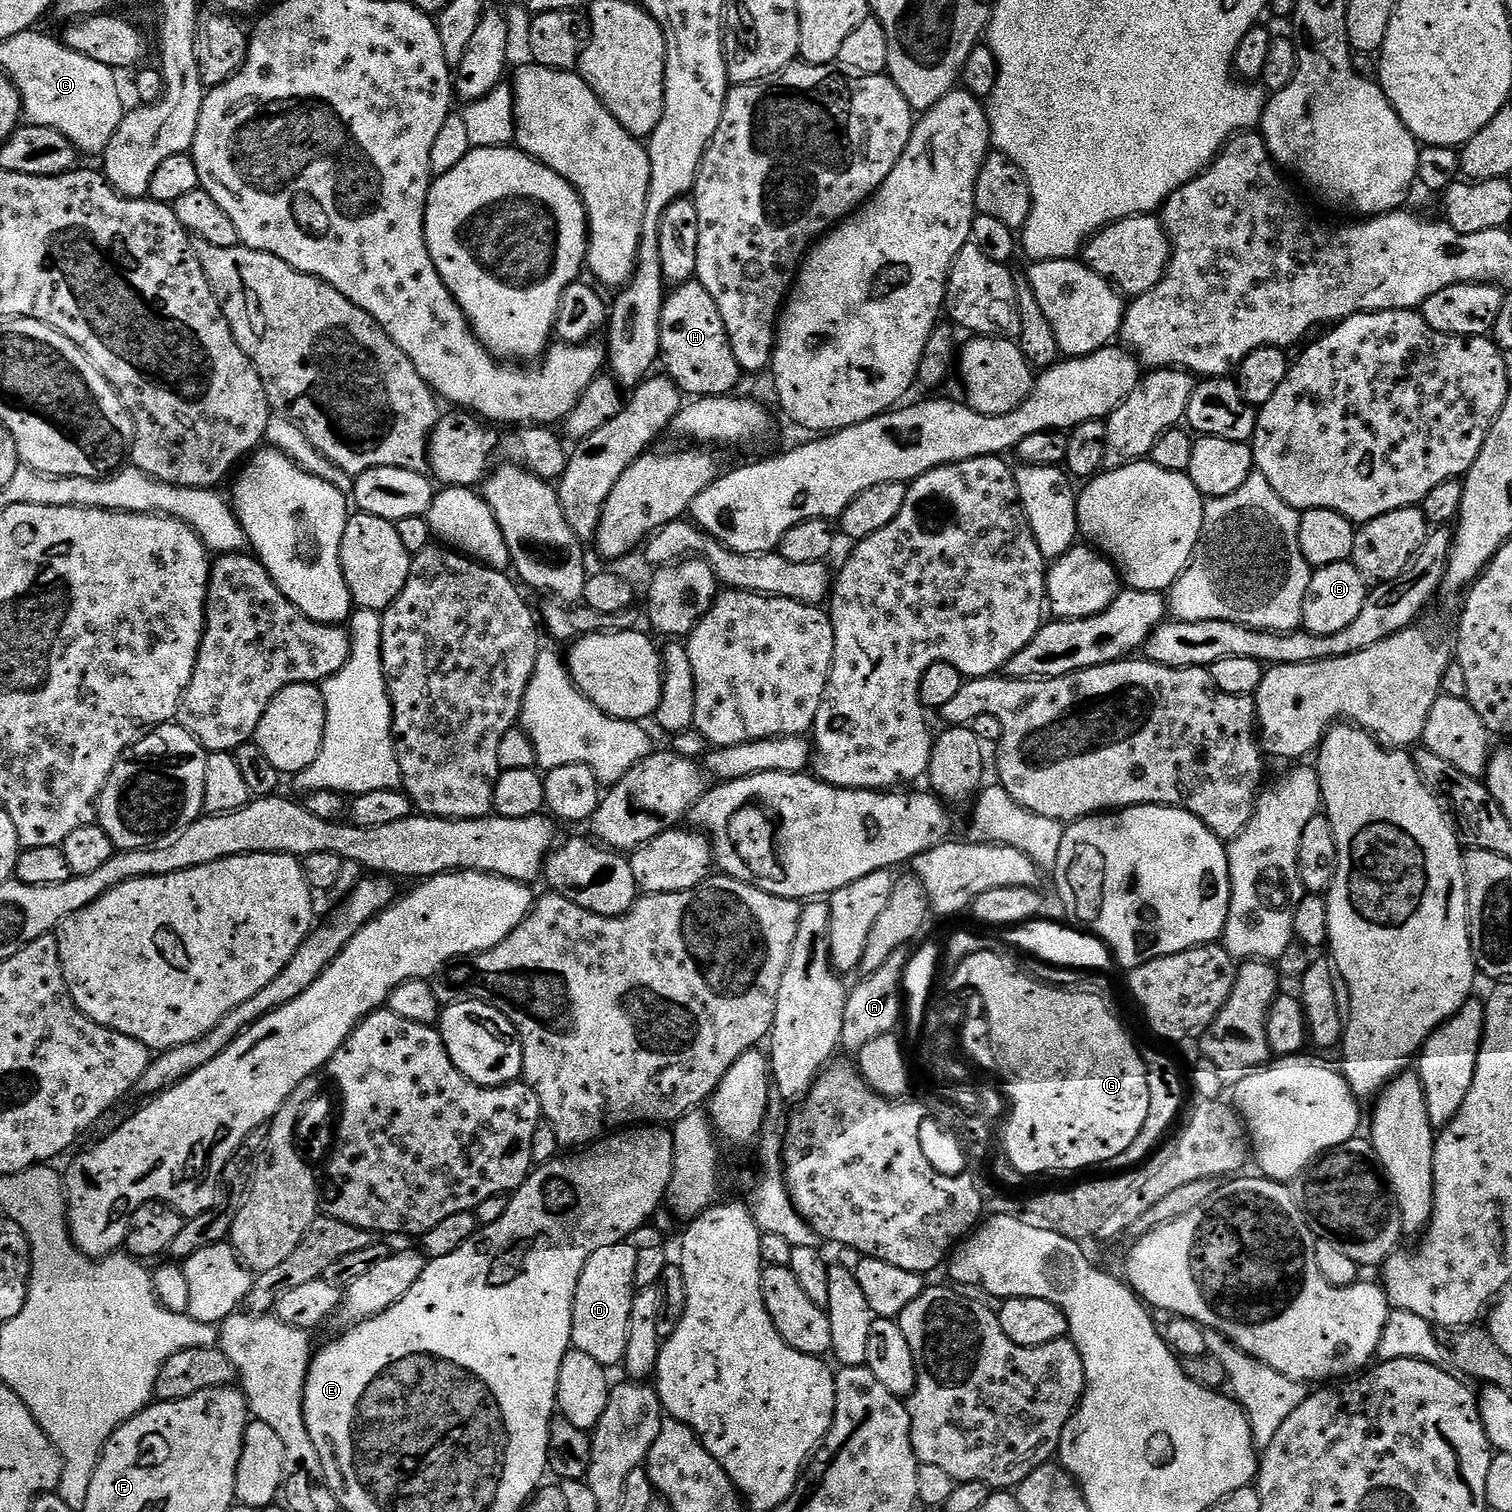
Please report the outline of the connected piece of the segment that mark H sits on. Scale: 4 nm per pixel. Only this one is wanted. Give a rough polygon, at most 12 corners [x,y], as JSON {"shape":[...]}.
{"shape":[[710,290],[667,293],[663,371],[689,397],[727,396],[742,369]]}

